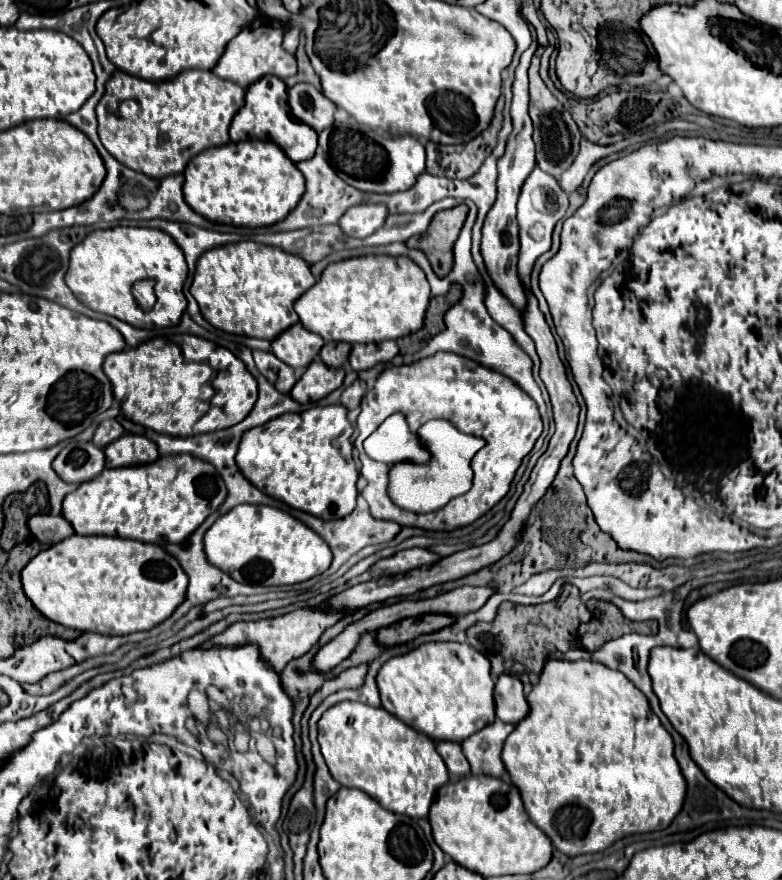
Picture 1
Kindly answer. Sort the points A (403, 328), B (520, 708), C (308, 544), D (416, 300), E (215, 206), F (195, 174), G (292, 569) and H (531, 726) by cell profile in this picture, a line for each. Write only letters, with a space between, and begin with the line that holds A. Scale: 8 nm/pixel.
A D
B
C G
E F
H

